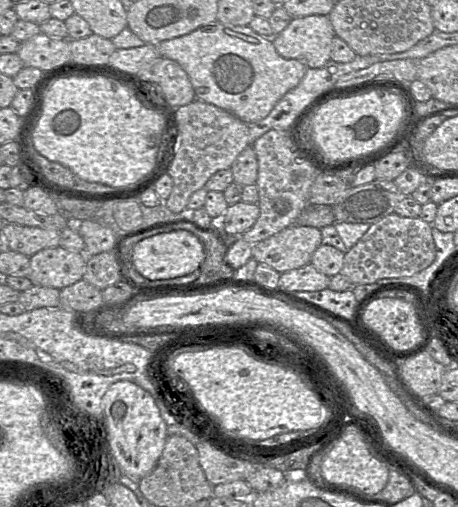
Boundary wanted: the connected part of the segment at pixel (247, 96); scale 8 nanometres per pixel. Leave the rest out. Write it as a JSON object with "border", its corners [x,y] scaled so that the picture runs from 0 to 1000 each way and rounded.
{"border":[[[469,41],[338,91],[352,112],[384,120],[410,146],[426,195],[496,217],[535,243],[576,235],[603,203],[655,164],[670,136],[648,116],[611,110],[594,73],[563,67],[544,49]]]}

